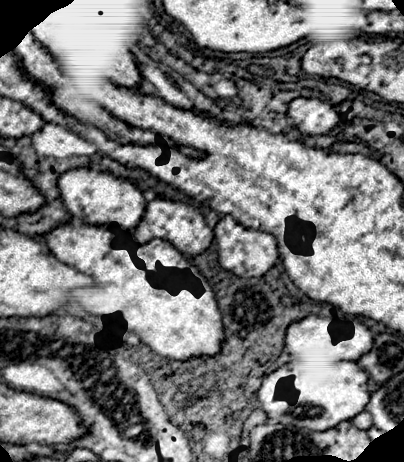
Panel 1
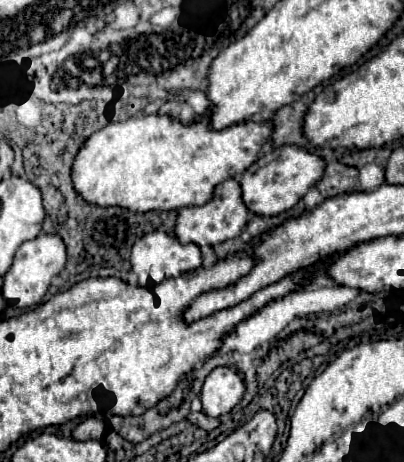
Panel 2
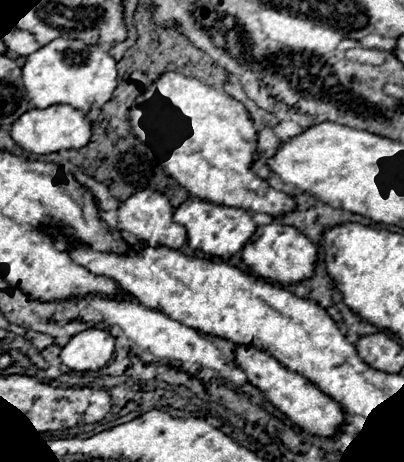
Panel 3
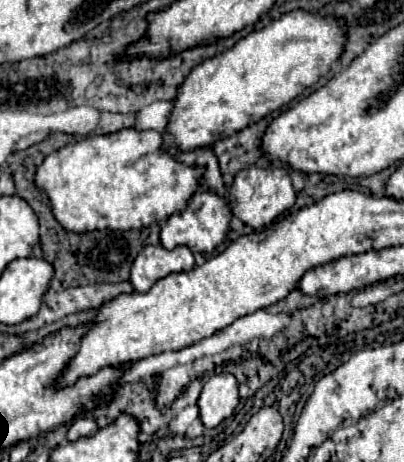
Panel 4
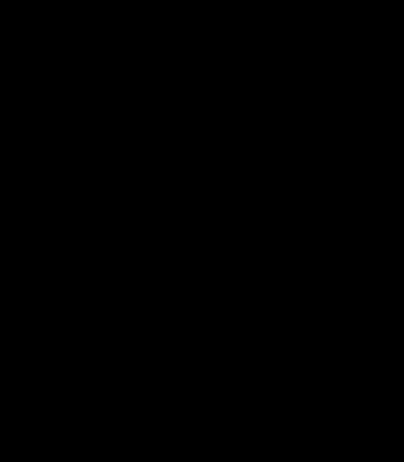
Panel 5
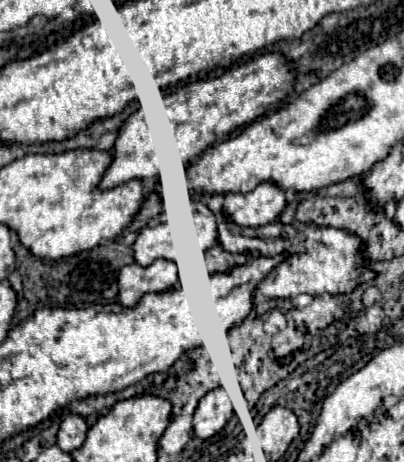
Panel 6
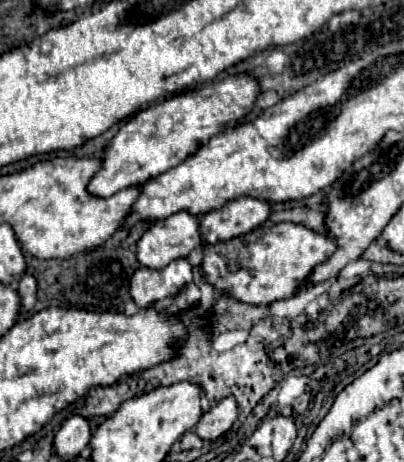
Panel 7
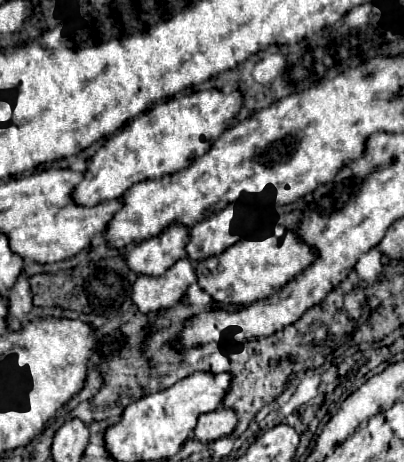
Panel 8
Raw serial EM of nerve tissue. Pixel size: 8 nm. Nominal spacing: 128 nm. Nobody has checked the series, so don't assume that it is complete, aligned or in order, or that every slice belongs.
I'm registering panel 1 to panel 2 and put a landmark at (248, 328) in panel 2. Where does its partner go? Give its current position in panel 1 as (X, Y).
(249, 134)

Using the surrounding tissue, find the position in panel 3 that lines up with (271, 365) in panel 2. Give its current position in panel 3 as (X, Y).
(145, 370)

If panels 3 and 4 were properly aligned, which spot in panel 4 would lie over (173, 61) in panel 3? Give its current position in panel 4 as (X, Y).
(54, 143)

